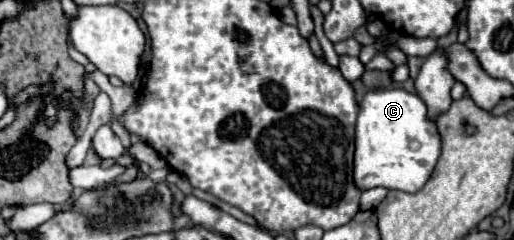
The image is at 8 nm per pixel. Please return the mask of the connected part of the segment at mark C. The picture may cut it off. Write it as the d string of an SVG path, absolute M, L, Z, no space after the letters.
M405 89L367 91L357 115L353 179L359 189L387 187L407 193L419 191L441 155L441 135L429 119L425 103Z

